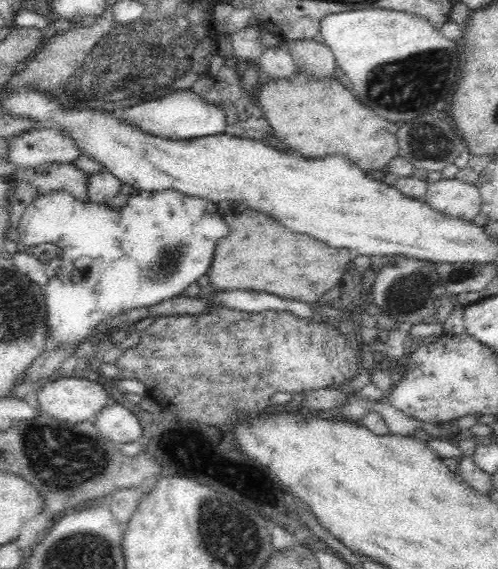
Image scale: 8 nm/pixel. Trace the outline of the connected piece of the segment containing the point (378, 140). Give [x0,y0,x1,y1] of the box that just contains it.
[258,71,400,173]

